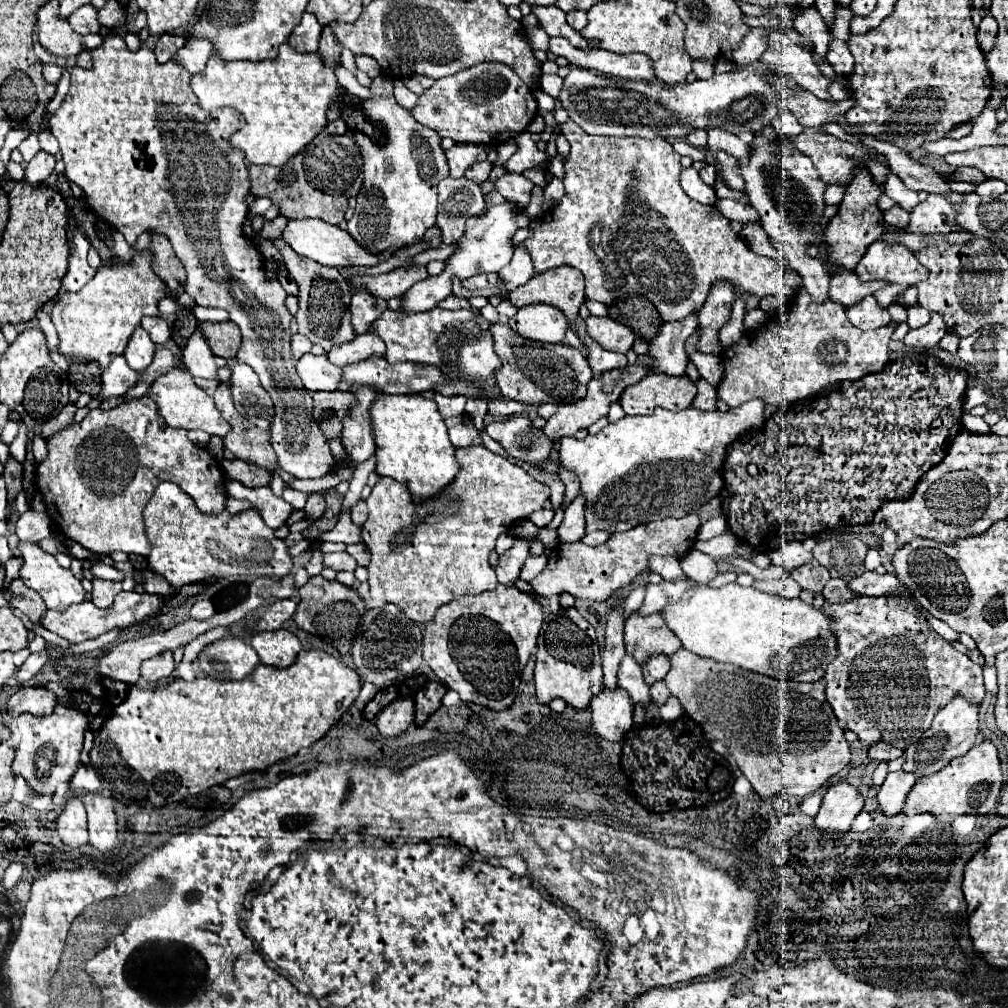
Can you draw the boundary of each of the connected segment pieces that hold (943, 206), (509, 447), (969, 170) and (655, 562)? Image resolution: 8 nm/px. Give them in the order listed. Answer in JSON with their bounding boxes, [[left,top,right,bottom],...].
[[909,195,957,233],[485,415,557,473],[947,167,987,185],[649,557,683,579]]

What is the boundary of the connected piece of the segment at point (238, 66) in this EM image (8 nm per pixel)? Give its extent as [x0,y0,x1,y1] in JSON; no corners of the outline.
[191,43,337,167]

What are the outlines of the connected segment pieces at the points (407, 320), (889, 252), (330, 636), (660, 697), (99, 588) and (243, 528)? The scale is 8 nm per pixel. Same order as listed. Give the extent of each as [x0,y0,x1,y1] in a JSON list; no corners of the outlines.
[[369,307,499,399],[855,239,927,307],[293,575,365,655],[651,679,669,705],[91,579,121,607],[143,481,293,589]]

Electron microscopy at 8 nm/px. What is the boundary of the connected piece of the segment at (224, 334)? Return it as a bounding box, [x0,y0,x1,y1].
[199,321,241,359]

